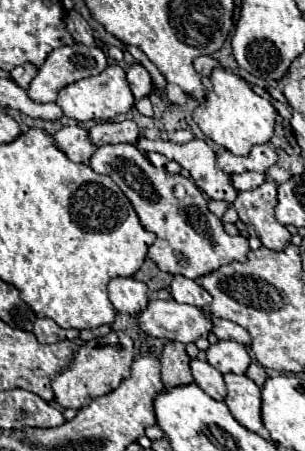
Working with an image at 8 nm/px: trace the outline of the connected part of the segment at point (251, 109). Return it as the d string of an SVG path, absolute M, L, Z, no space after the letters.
M217 67L213 69L209 79L217 97L205 97L205 101L193 111L193 121L201 127L201 131L217 145L229 149L233 155L249 155L253 145L267 143L273 137L273 127L277 119L277 111L271 101L257 95L249 87L249 83L231 69Z

